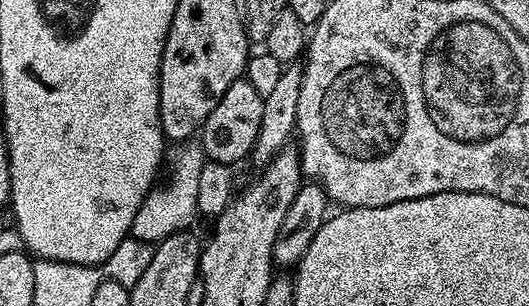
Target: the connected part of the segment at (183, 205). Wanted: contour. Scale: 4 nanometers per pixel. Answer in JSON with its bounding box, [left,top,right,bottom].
[129,141,207,245]

